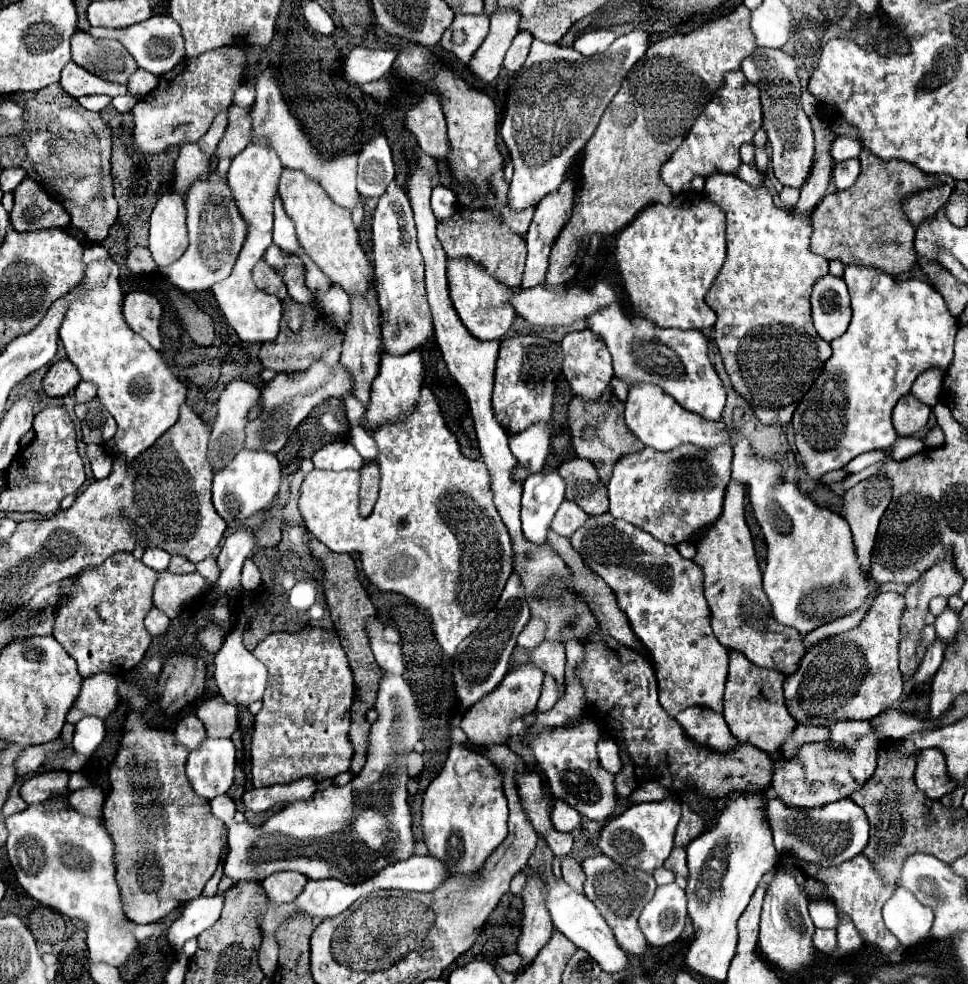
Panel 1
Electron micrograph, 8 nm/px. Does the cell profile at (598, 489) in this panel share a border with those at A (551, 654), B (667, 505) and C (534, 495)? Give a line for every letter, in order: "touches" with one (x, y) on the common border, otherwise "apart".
A: apart
B: touches (607, 496)
C: touches (564, 481)

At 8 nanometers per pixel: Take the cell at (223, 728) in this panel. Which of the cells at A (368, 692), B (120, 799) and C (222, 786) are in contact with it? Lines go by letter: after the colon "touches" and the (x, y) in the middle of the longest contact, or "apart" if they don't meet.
A: apart
B: apart
C: touches (218, 738)

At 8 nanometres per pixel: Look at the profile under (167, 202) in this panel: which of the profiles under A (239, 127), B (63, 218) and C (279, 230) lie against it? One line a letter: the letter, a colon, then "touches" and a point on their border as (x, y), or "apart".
A: apart
B: apart
C: apart

